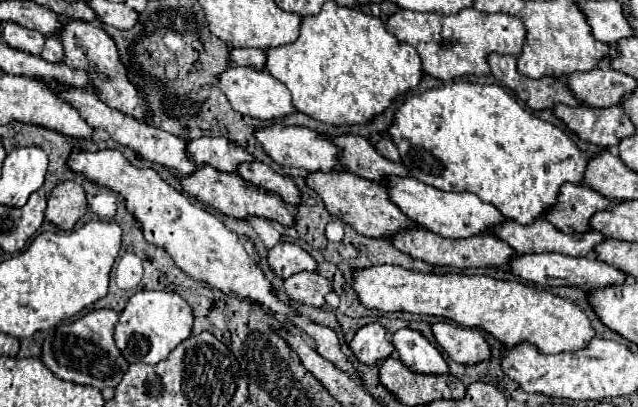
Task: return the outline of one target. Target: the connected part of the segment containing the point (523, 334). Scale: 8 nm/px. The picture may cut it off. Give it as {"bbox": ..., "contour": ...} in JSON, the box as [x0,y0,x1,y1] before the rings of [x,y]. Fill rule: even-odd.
{"bbox":[353,265,595,355],"contour":[[[393,265],[361,269],[355,271],[353,277],[353,289],[367,309],[445,317],[463,327],[479,327],[507,347],[529,343],[535,345],[539,353],[549,355],[585,349],[595,337],[591,321],[579,305],[519,281],[499,281],[485,275],[415,273]]]}

